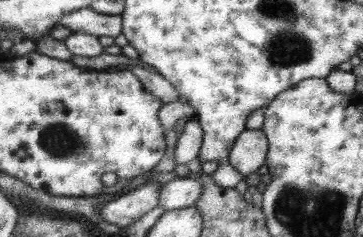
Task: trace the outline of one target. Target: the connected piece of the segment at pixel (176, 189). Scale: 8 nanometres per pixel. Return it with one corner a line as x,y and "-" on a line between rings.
182,173
160,186
157,206
164,212
184,209
195,204
200,192
201,185
196,176

